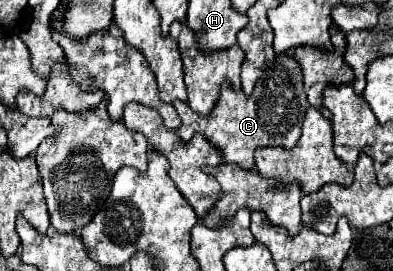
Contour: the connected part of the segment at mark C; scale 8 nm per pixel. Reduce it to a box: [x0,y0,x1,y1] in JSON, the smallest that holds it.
[174,52,308,170]

